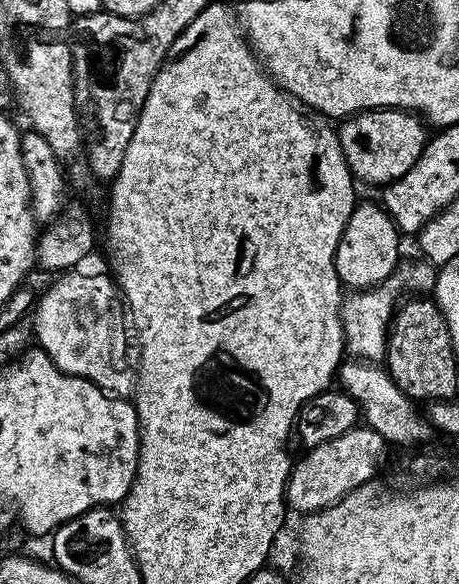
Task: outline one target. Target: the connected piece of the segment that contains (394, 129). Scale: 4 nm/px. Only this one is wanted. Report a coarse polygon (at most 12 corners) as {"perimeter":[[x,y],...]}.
{"perimeter":[[362,110],[336,127],[358,183],[378,188],[419,160],[416,113]]}

